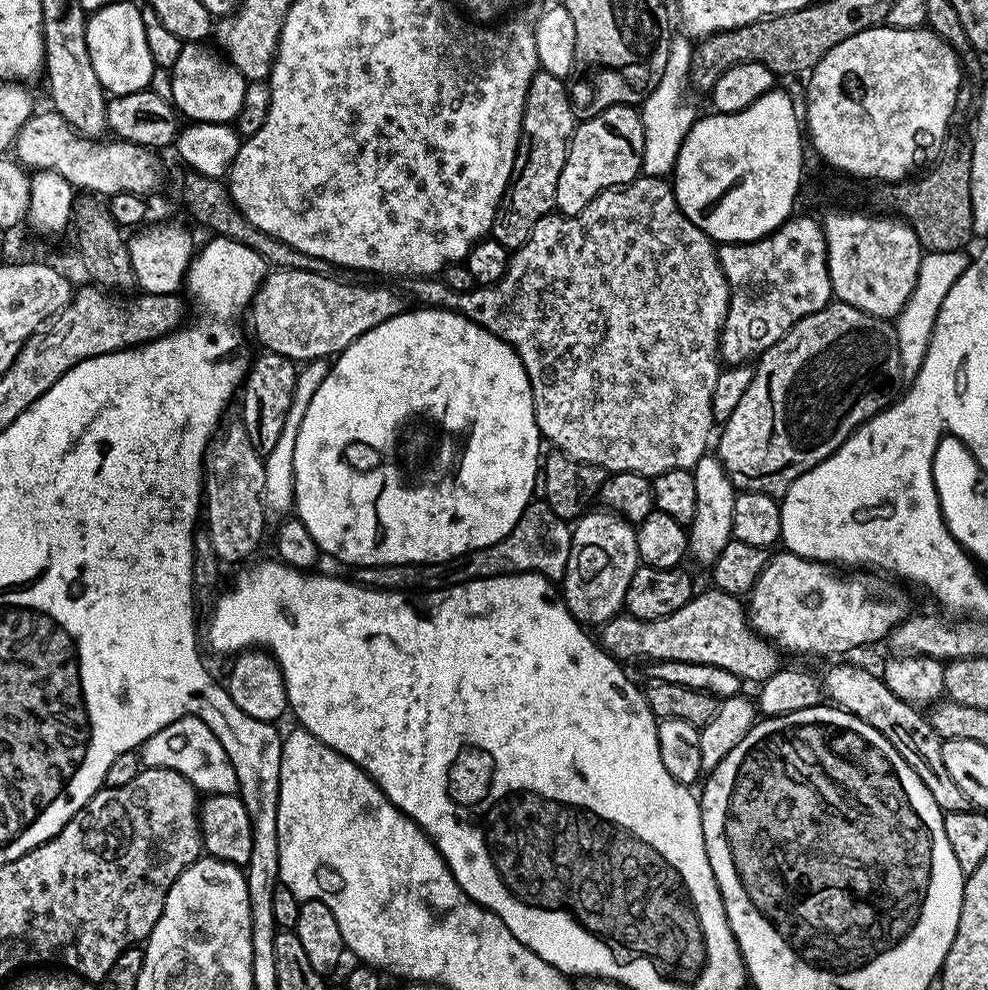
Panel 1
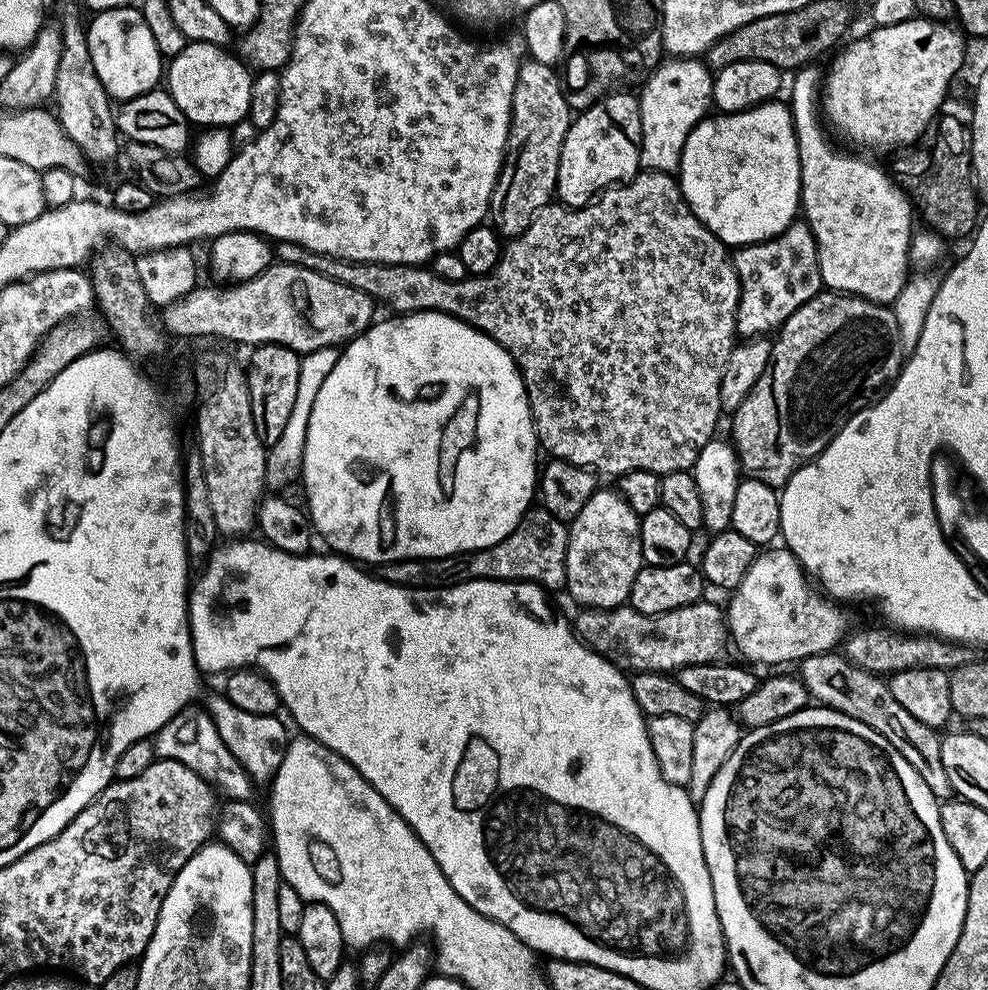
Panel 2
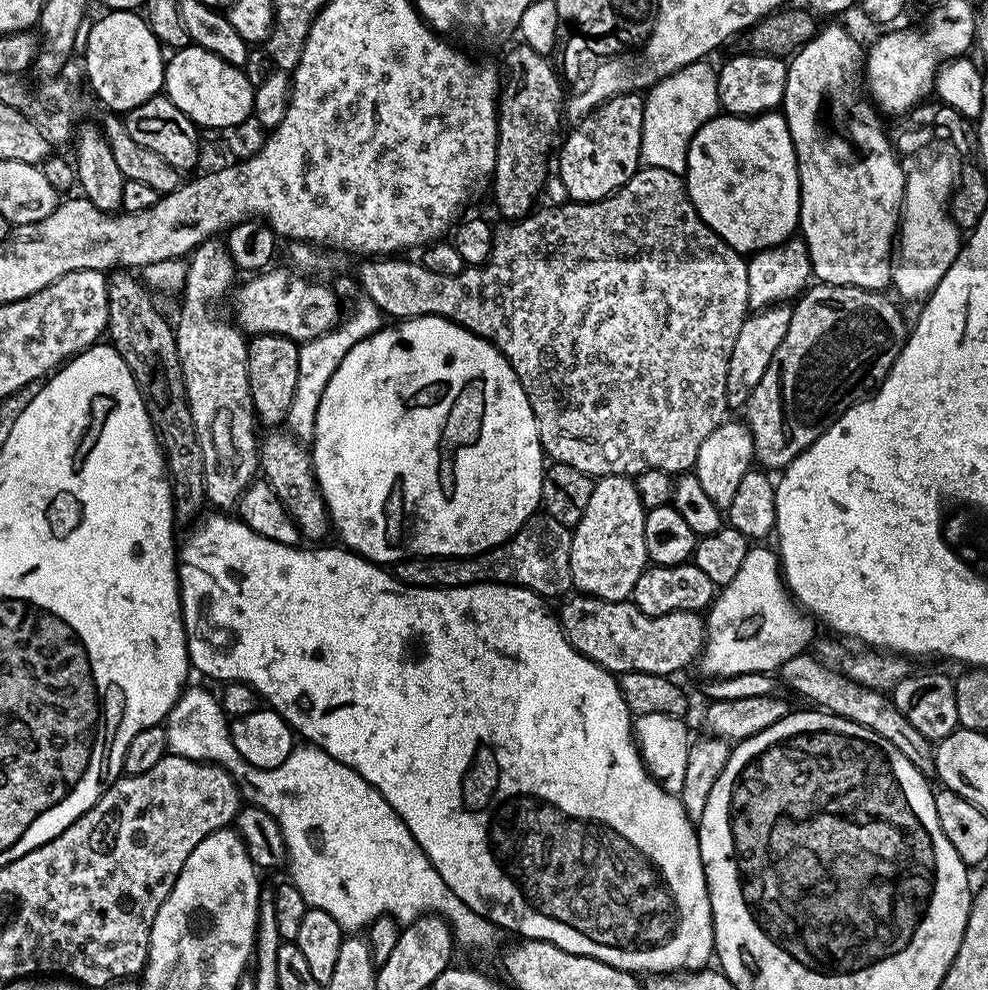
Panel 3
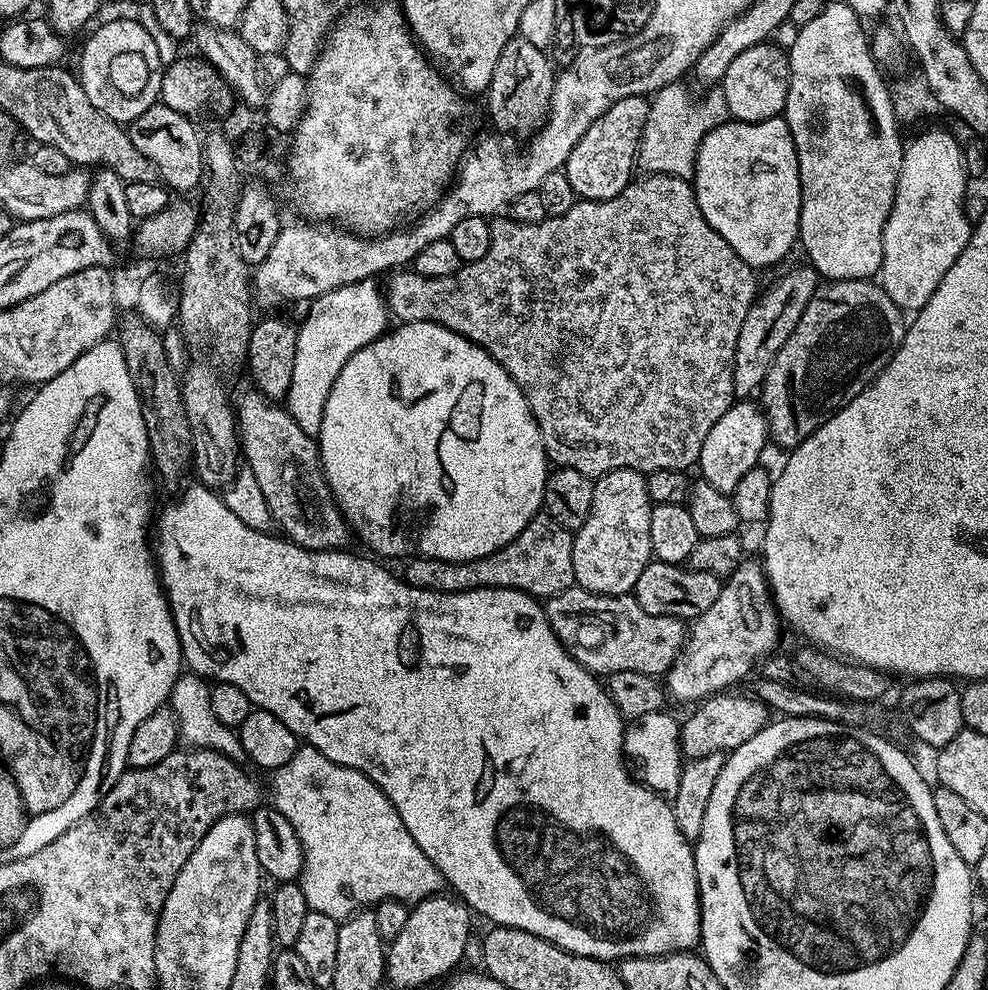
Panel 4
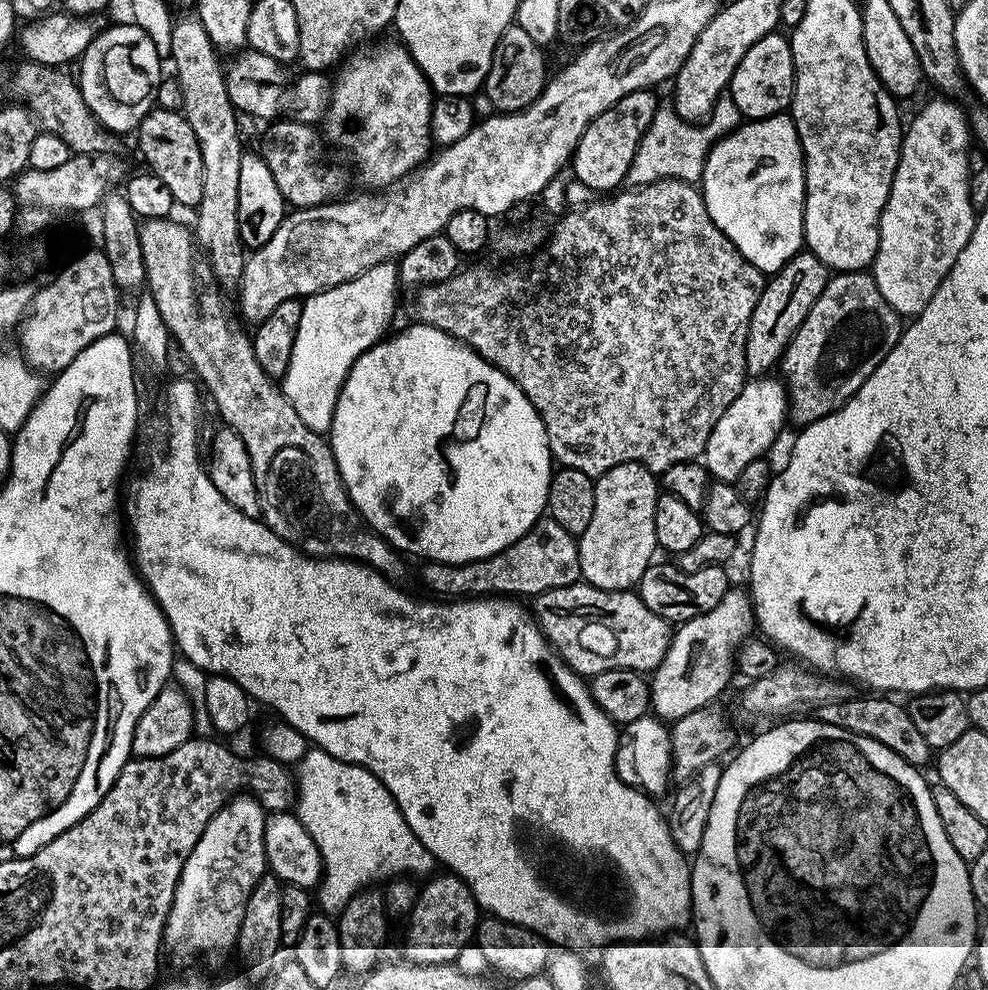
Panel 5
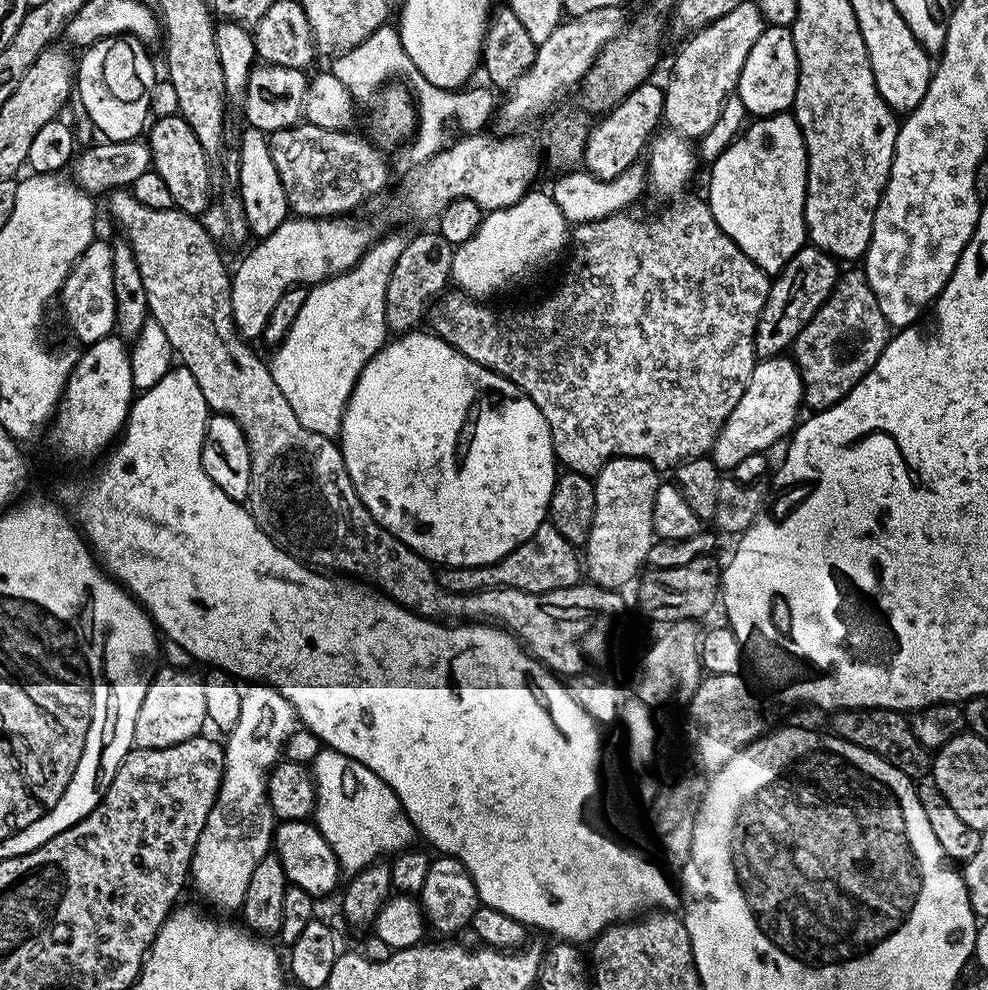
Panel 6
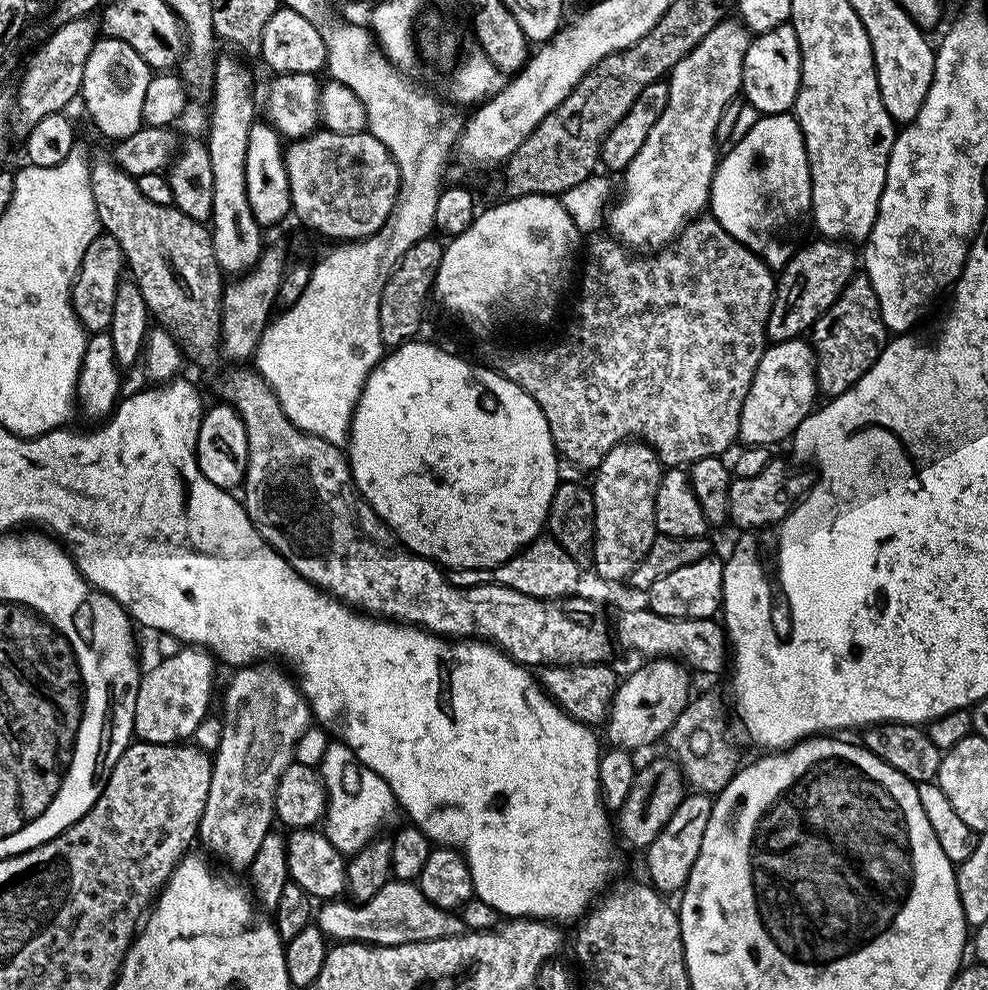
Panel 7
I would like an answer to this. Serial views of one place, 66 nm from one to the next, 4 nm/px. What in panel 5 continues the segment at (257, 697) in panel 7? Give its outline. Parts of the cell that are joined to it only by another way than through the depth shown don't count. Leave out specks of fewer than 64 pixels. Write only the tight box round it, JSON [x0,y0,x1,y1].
[163,794,266,960]

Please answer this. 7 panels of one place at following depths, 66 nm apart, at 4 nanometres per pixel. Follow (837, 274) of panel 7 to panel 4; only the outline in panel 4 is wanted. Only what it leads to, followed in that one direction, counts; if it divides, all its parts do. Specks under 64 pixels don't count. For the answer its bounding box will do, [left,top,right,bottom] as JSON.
[734,266,818,398]

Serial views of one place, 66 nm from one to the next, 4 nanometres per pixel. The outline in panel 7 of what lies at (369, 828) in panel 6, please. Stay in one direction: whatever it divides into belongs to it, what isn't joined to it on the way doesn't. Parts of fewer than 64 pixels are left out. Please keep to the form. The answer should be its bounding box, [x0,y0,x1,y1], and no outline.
[319,742,394,854]

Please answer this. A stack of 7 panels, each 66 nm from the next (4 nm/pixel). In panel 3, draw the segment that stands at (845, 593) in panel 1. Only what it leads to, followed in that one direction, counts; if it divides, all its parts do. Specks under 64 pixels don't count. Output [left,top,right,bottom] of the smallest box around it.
[698,547,818,678]

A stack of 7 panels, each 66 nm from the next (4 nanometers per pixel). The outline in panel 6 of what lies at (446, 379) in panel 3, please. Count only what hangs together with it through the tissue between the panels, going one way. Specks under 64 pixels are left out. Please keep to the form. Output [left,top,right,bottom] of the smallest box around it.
[338,330,558,568]

